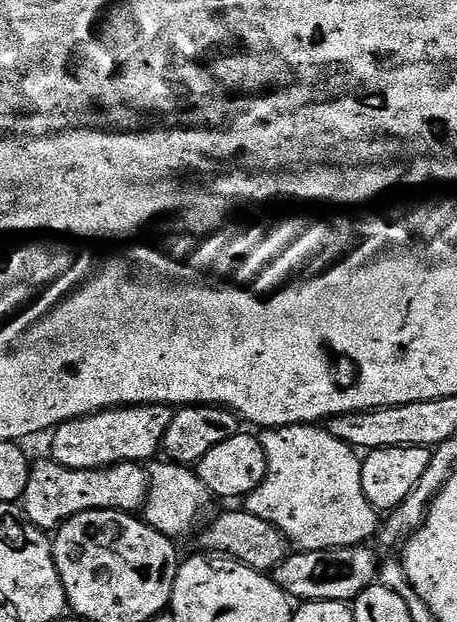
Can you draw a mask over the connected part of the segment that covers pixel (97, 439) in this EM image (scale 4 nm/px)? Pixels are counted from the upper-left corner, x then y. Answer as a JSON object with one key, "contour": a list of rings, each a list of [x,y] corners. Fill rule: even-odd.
{"contour":[[[142,404],[133,408],[109,408],[92,416],[69,420],[53,429],[49,437],[49,459],[68,470],[78,471],[111,468],[114,464],[145,465],[157,457],[154,456],[157,452],[163,451],[165,436],[175,413],[175,409],[170,406]]]}

